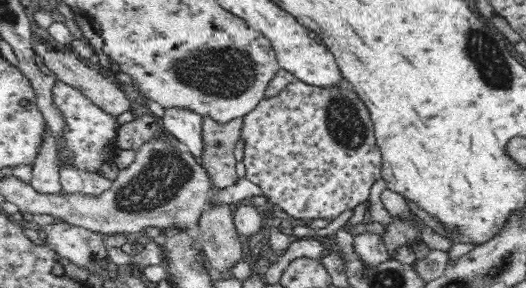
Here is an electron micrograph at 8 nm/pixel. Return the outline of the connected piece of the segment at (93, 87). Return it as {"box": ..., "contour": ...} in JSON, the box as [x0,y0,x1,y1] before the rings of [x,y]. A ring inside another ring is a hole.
{"box":[33,43,132,119],"contour":[[[38,43],[36,47],[33,47],[33,50],[36,51],[36,55],[42,57],[44,65],[46,65],[48,69],[54,71],[54,75],[58,80],[76,89],[80,89],[80,92],[82,92],[89,101],[92,101],[94,105],[100,110],[104,110],[109,116],[117,119],[123,113],[128,113],[128,111],[132,110],[131,101],[120,91],[114,82],[102,76],[99,71],[84,64],[82,59],[79,59],[74,53],[70,51],[60,52],[59,50],[54,50],[49,43]]]}

